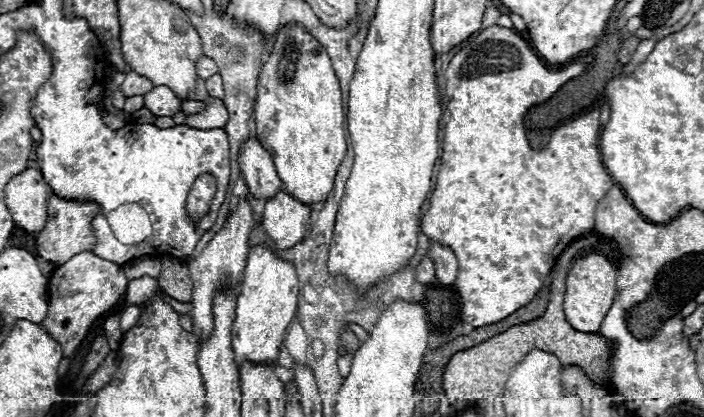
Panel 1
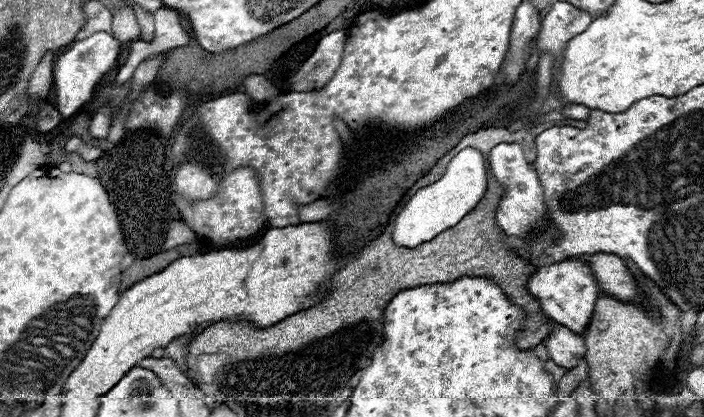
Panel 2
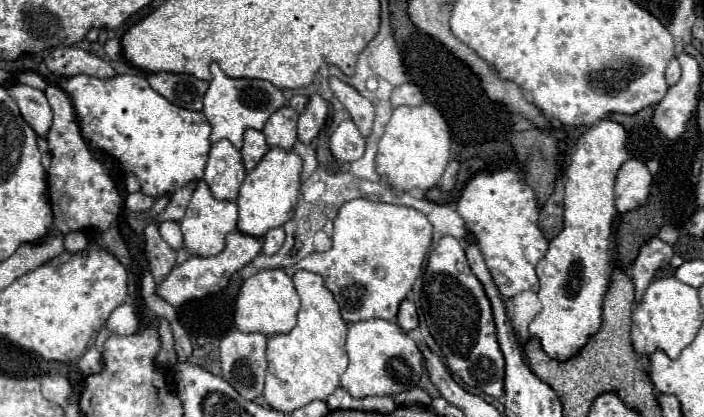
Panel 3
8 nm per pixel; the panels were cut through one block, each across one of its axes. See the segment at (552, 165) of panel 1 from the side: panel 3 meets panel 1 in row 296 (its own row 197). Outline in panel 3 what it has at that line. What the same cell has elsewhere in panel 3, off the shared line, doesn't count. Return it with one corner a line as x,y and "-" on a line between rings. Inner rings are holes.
514,170
482,172
474,176
462,190
456,212
464,218
468,230
484,256
484,262
504,298
516,296
524,290
538,292
536,264
548,250
548,240
538,228
538,204
532,188
522,182

